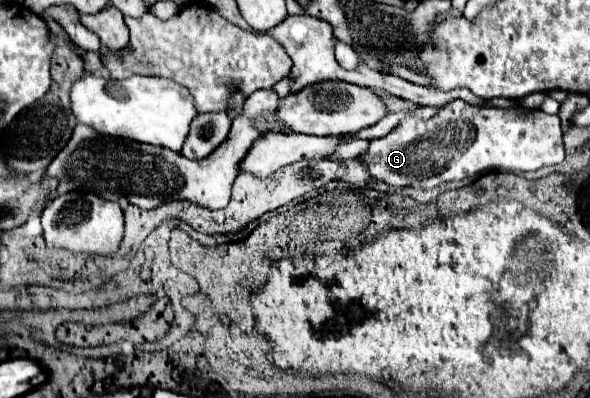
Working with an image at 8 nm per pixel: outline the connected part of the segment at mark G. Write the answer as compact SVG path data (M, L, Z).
M452 100L428 122L406 118L388 136L370 140L370 148L360 160L368 166L372 178L390 186L434 188L442 182L462 180L486 170L532 172L542 166L560 164L564 162L564 142L560 118L542 110L522 106L488 108Z

